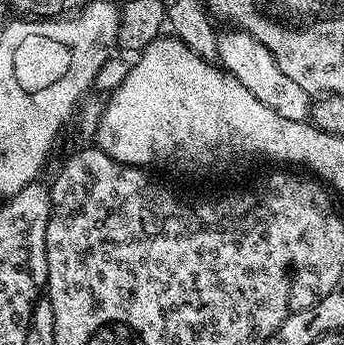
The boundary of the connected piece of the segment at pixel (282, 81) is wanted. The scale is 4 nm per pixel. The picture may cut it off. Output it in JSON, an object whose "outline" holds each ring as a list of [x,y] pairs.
{"outline":[[[221,32],[218,37],[219,64],[231,73],[234,79],[238,79],[238,83],[242,83],[242,87],[246,87],[246,91],[250,91],[250,95],[254,95],[254,99],[266,103],[266,107],[270,107],[270,111],[276,111],[278,115],[282,115],[286,119],[305,120],[310,113],[310,95],[306,91],[302,91],[302,87],[298,87],[298,83],[294,83],[294,79],[290,79],[290,75],[281,71],[276,57],[265,45],[258,43],[248,33],[228,32],[232,33]]]}

